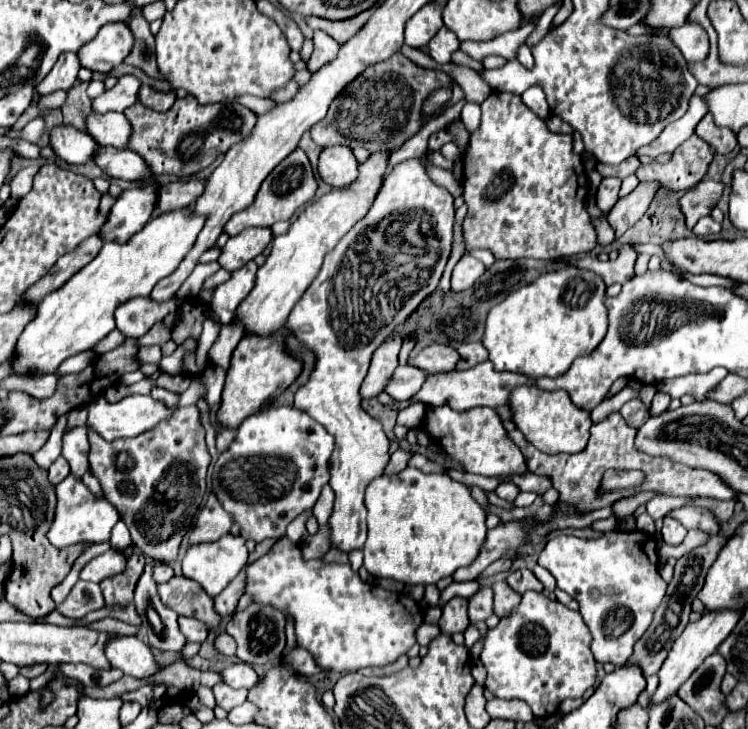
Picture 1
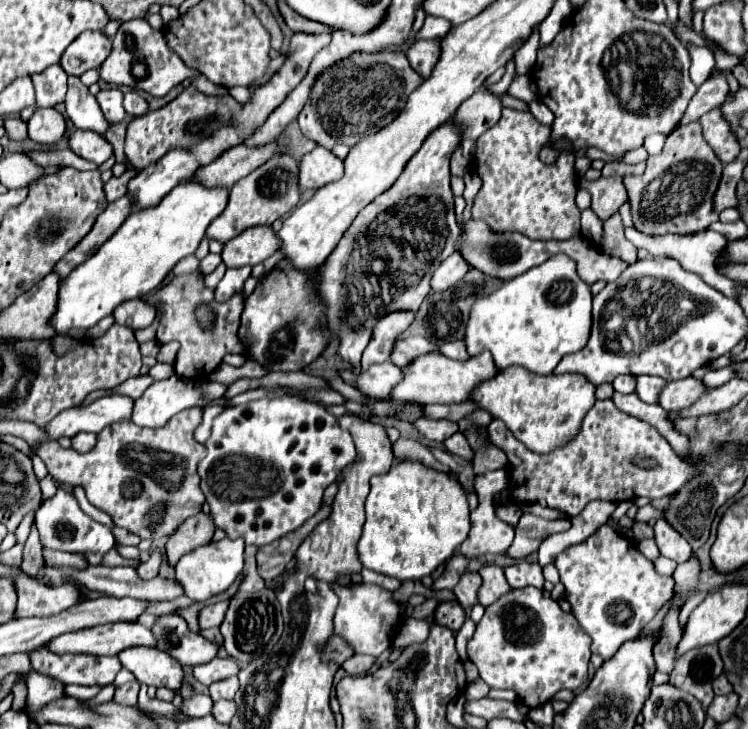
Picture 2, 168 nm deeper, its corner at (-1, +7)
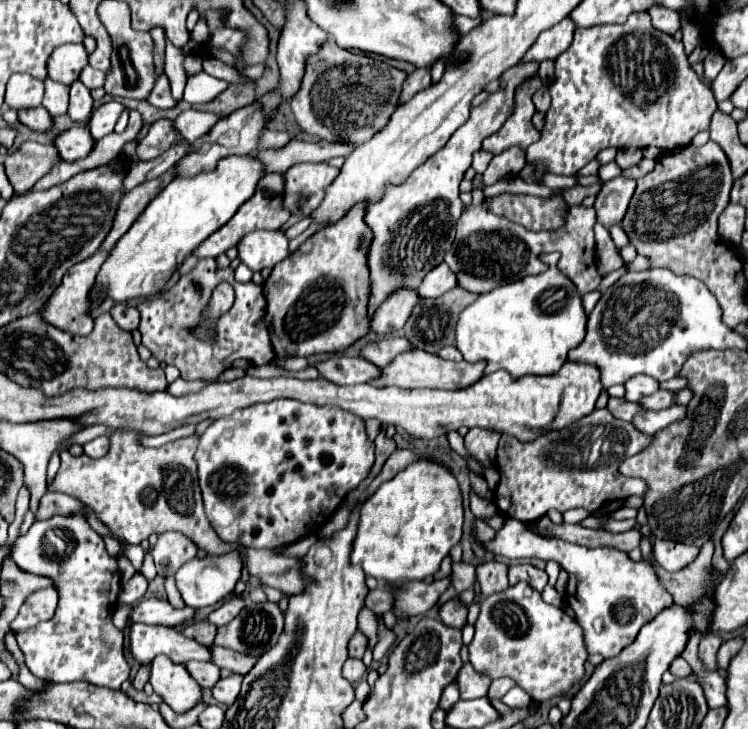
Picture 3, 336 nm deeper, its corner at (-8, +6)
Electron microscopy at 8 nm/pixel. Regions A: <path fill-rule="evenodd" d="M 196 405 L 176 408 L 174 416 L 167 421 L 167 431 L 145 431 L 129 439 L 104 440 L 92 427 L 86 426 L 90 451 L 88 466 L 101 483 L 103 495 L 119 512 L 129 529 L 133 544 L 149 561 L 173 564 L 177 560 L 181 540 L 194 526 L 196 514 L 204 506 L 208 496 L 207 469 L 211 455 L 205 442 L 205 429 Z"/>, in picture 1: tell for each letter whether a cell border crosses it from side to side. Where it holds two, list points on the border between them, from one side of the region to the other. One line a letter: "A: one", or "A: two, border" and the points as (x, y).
A: one

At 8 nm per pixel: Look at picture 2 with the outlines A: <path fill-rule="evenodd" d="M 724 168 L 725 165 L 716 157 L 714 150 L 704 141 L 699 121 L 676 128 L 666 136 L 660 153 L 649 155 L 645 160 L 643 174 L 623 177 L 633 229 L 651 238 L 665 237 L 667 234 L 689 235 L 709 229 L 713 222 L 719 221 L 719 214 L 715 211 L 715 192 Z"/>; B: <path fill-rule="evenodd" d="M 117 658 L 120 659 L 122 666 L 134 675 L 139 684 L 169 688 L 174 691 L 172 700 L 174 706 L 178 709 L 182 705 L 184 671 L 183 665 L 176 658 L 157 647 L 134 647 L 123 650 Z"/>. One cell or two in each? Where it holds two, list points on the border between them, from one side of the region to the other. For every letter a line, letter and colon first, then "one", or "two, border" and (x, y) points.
A: one
B: one

